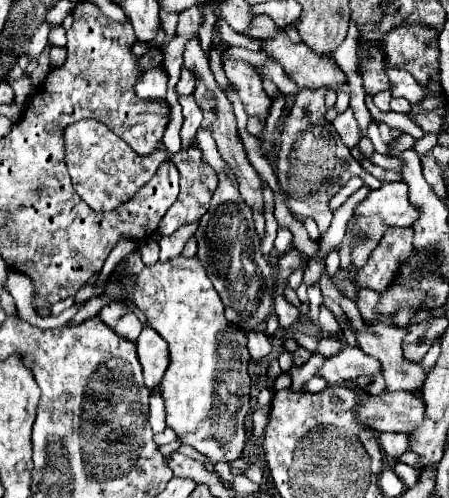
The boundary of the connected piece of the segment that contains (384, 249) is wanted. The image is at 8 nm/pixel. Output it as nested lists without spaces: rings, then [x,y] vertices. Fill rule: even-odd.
[[[410,227],[386,229],[384,237],[378,241],[368,261],[362,267],[350,265],[346,271],[340,267],[334,277],[334,285],[340,287],[340,283],[348,279],[358,289],[366,287],[378,293],[388,291],[392,287],[394,277],[398,277],[398,269],[414,253],[412,237],[414,237],[414,231]]]

